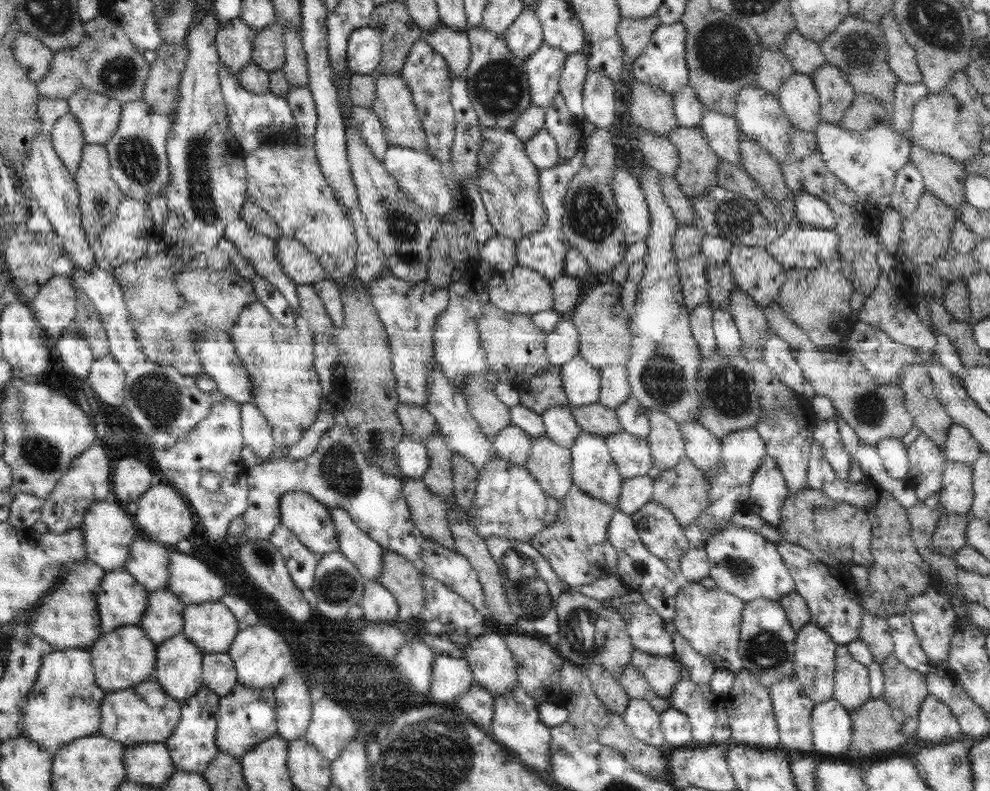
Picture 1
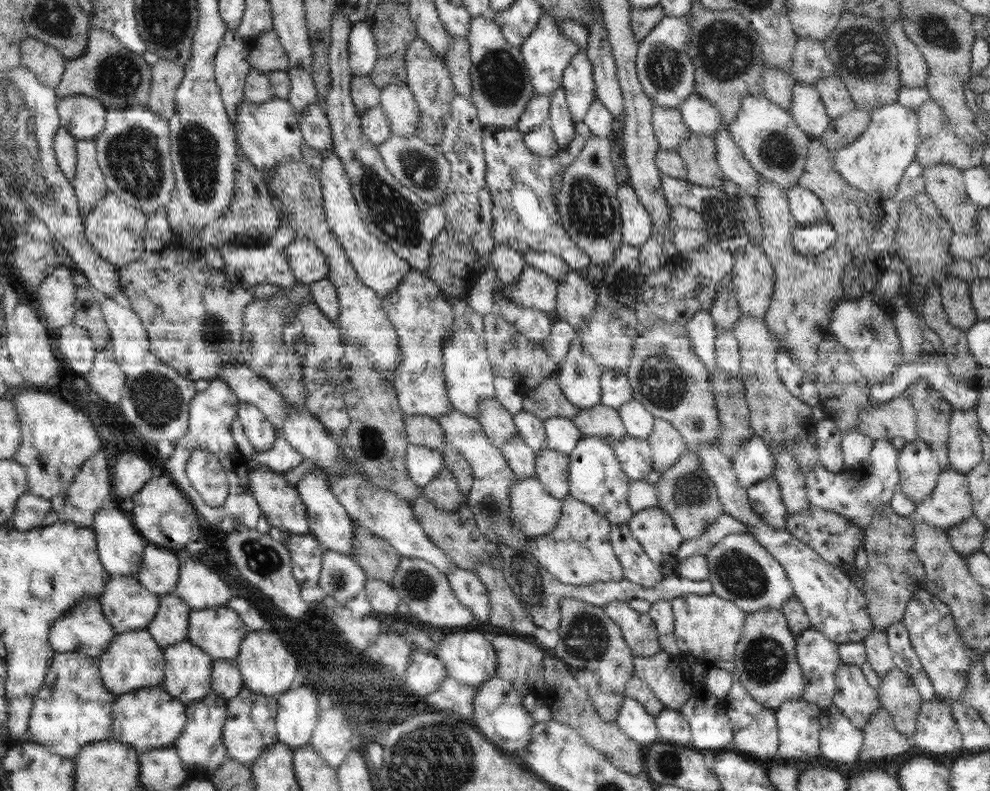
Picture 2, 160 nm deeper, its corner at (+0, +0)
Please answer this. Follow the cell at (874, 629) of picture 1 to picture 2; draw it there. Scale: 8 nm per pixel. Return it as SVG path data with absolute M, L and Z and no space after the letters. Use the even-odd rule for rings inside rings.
M873 628L862 643L865 646L868 664L882 679L889 670L895 667L893 652L889 649L886 631Z

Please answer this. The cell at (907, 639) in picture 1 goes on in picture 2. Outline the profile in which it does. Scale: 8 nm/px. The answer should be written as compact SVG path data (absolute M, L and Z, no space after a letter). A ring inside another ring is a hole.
M897 621L886 630L889 649L893 652L893 661L896 668L905 672L918 690L923 702L935 700L935 694L929 676L924 672L919 656L916 654L908 631L901 621Z

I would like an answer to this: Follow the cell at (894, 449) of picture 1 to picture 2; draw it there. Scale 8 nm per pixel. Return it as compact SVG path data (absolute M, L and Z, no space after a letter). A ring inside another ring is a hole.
M888 439L873 441L870 457L854 469L843 470L836 474L824 469L821 464L805 475L805 487L810 505L830 510L845 516L852 524L865 528L872 522L879 508L888 503L898 490L900 472L898 469L899 452Z

